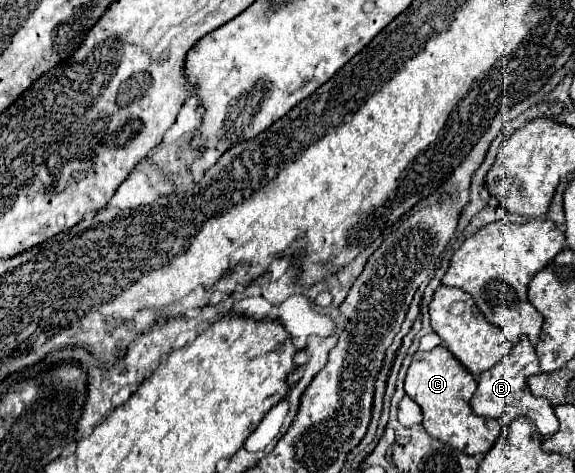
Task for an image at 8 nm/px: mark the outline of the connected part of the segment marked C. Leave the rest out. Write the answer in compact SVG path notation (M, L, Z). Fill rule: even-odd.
M438 345L432 351L418 351L412 357L412 365L408 367L404 381L406 395L410 395L424 413L424 429L434 439L452 445L454 449L466 455L484 455L492 449L496 439L502 433L502 425L496 419L478 417L470 409L470 397L474 395L476 381L474 375L468 373L460 361L444 347Z

